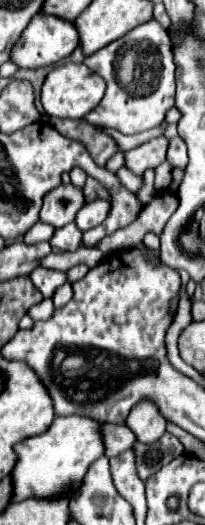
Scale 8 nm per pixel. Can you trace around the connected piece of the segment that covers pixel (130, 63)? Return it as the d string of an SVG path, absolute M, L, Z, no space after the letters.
M148 20L146 24L130 30L126 36L114 40L114 44L100 48L90 58L86 58L84 64L88 68L92 68L94 72L98 72L108 84L106 96L102 98L102 102L84 116L92 124L114 128L122 134L138 134L138 132L160 126L166 116L166 110L174 106L174 88L176 86L174 86L174 60L172 60L170 38L168 38L168 32L156 20Z

